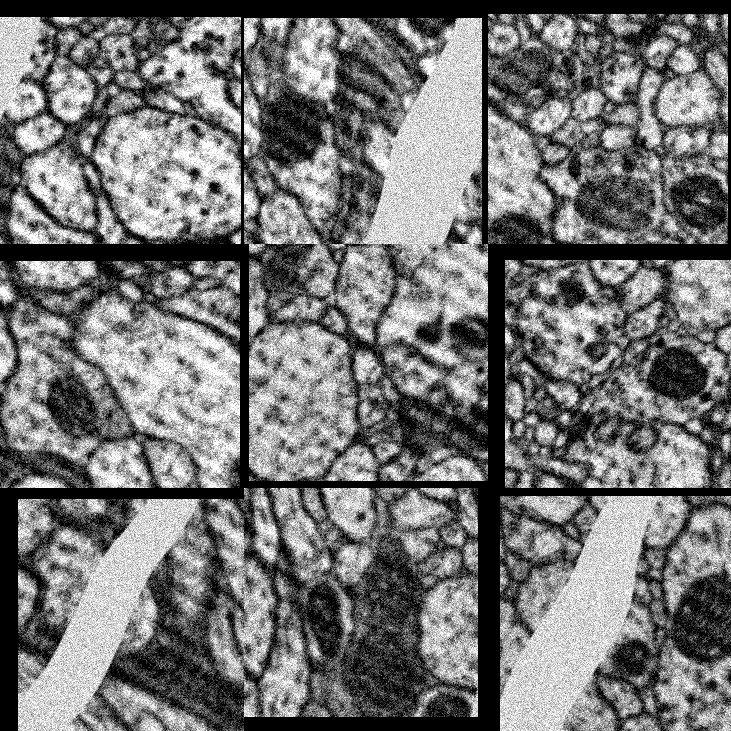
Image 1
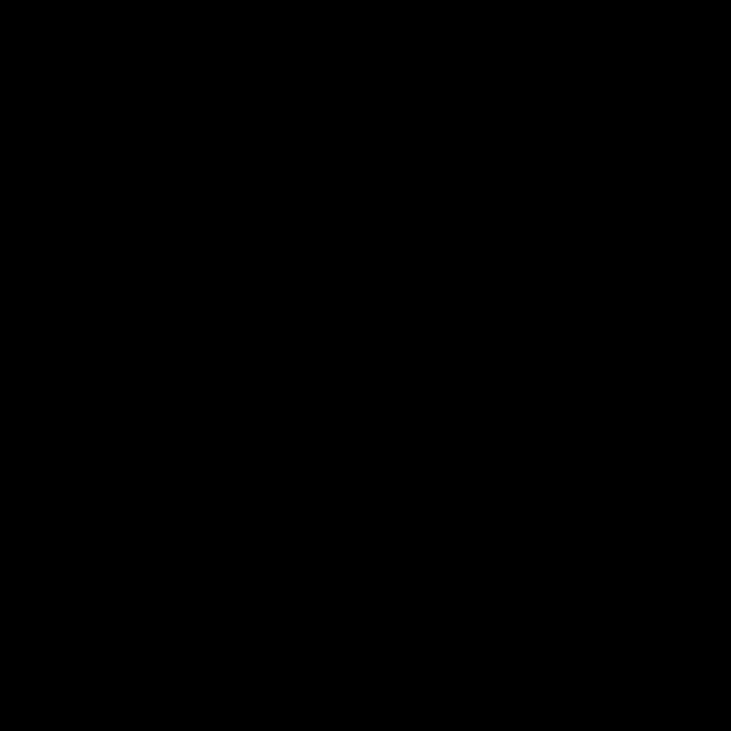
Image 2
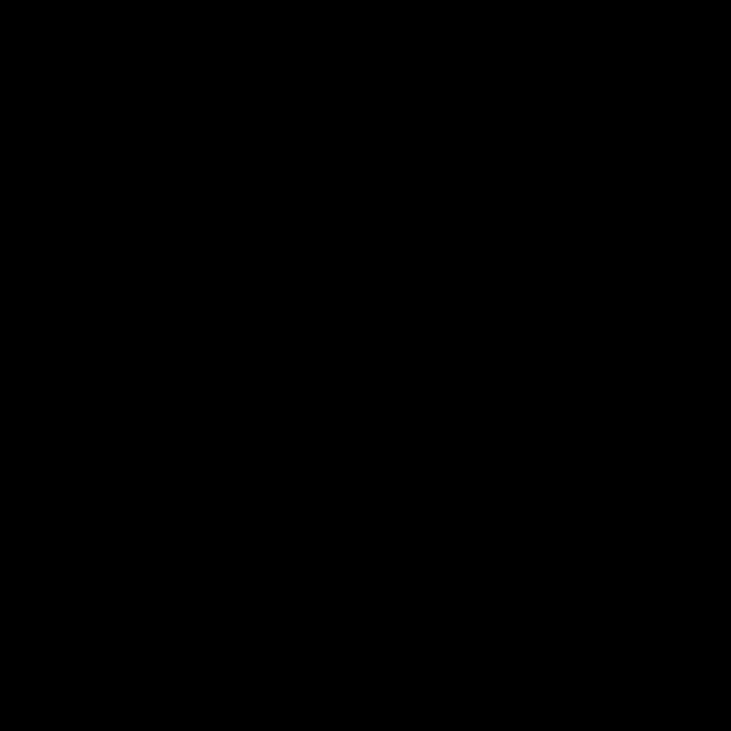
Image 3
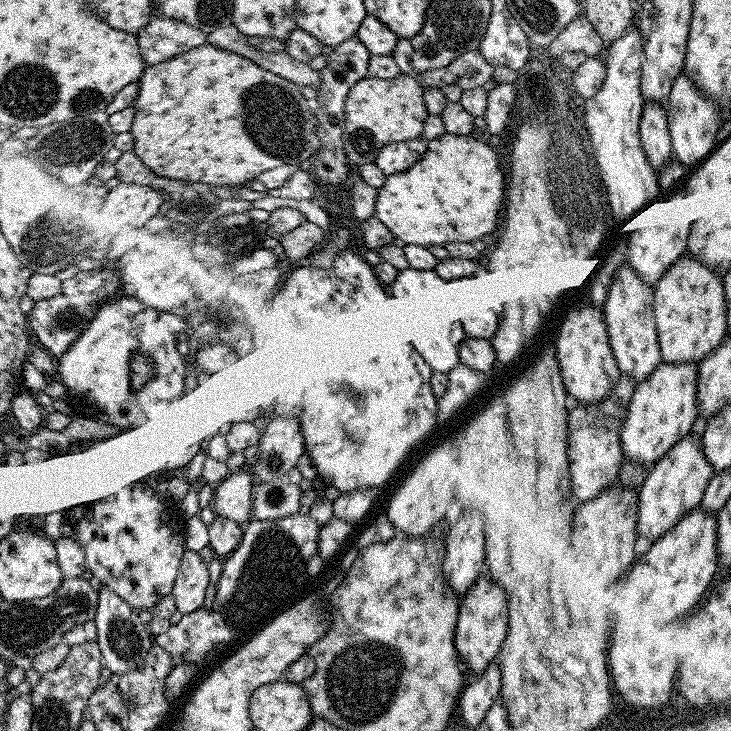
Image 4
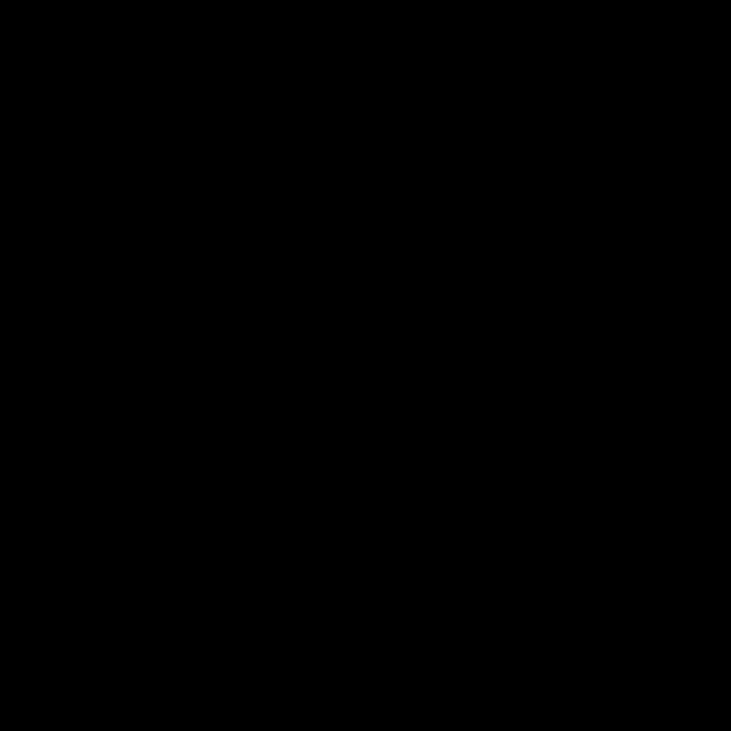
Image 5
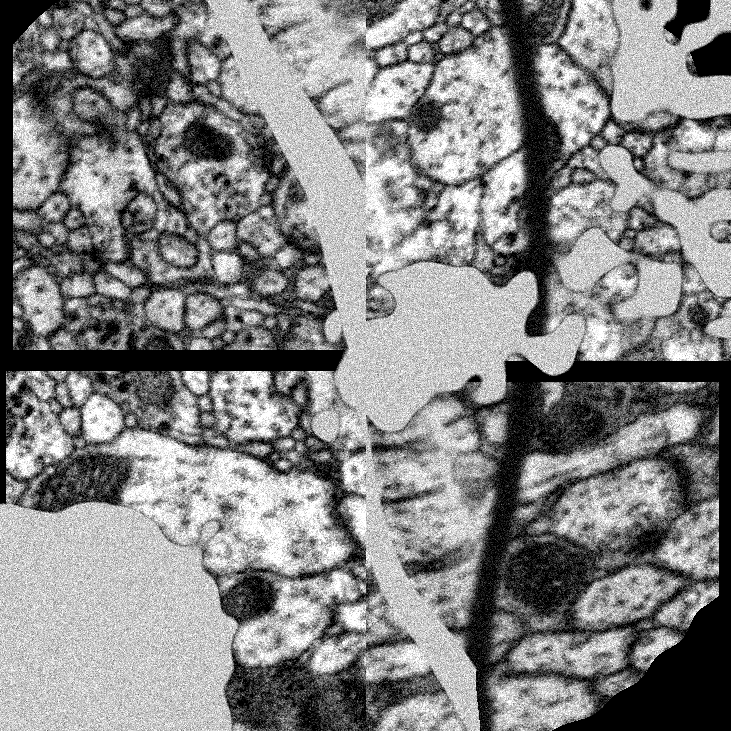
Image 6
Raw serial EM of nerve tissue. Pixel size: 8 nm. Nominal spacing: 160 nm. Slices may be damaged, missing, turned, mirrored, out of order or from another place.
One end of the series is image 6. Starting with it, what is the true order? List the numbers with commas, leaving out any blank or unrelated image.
6, 1, 4

